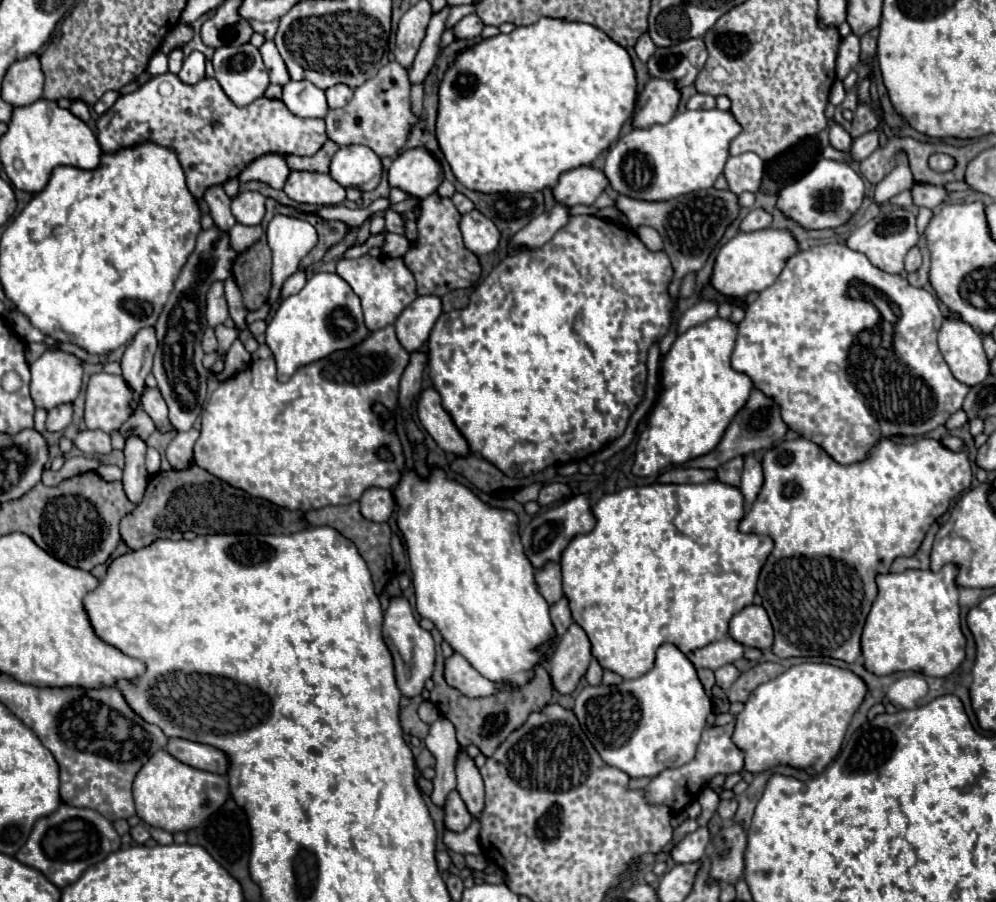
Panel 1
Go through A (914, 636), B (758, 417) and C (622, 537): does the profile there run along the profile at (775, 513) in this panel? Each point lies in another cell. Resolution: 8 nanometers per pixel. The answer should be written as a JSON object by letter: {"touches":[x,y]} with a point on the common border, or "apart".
{"A":{"touches":[869,611]},"B":{"touches":[773,445]},"C":{"touches":[761,534]}}

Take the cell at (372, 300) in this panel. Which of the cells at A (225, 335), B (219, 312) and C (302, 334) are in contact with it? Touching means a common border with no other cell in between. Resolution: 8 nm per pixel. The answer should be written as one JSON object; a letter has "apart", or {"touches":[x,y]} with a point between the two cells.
{"A":"apart","B":"apart","C":{"touches":[358,297]}}

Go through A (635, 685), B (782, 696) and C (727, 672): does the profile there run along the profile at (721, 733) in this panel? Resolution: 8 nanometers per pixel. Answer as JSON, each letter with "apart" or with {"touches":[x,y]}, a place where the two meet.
{"A":{"touches":[683,763]},"B":{"touches":[737,745]},"C":"apart"}

